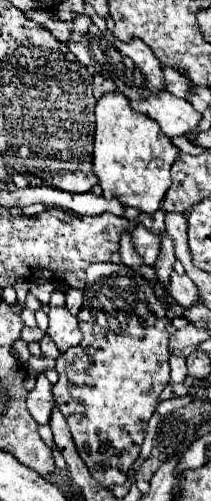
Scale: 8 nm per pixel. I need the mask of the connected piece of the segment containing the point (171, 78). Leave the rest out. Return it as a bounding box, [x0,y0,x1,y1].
[162,65,190,99]

